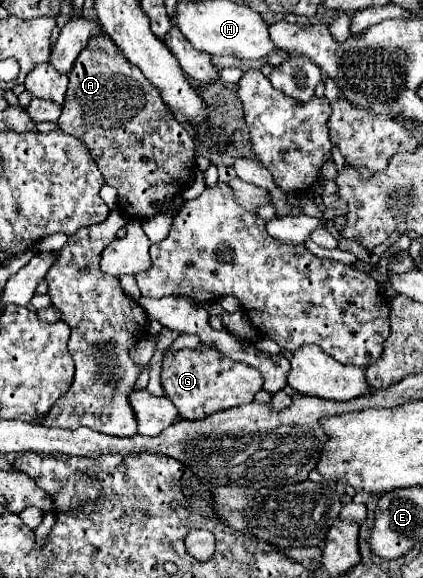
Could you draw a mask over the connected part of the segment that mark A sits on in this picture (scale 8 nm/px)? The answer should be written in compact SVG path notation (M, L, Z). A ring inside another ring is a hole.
M97 35L89 39L87 47L75 61L73 71L69 73L69 89L59 117L59 129L75 139L87 143L91 157L97 161L99 171L105 177L105 183L117 189L119 207L131 219L147 219L157 213L157 205L173 195L183 193L195 171L195 143L187 129L177 123L169 107L165 107L161 93L145 79L141 69L131 65L123 51L109 39L109 35Z

